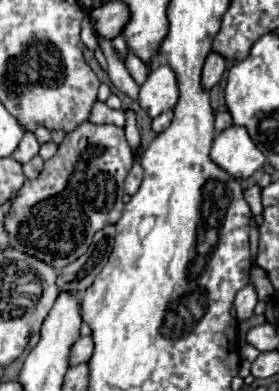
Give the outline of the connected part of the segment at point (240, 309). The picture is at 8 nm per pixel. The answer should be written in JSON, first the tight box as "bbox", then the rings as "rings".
{"bbox":[234,284,258,322],"rings":[[[246,284],[238,294],[236,294],[236,300],[234,300],[234,308],[236,308],[236,318],[242,322],[242,320],[248,320],[254,316],[254,306],[258,302],[258,296],[256,296],[256,290],[252,284]]]}

